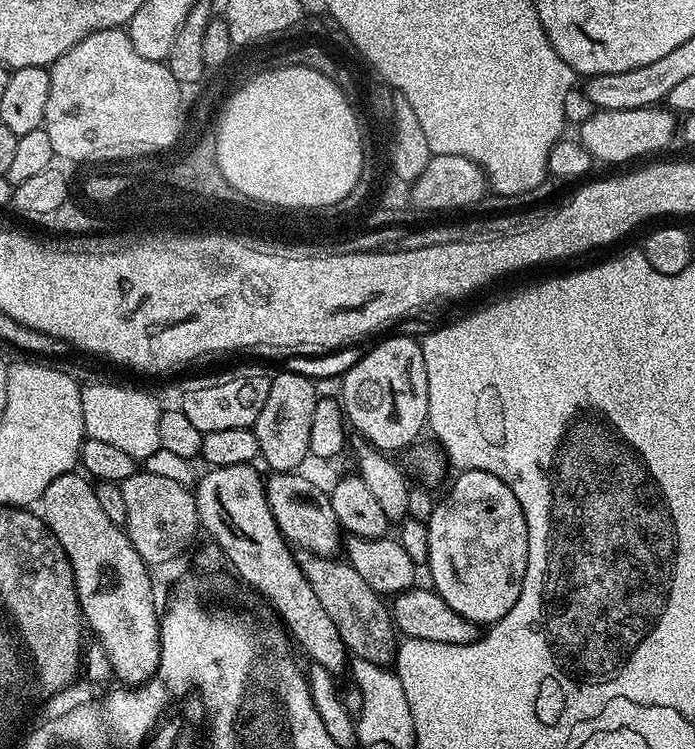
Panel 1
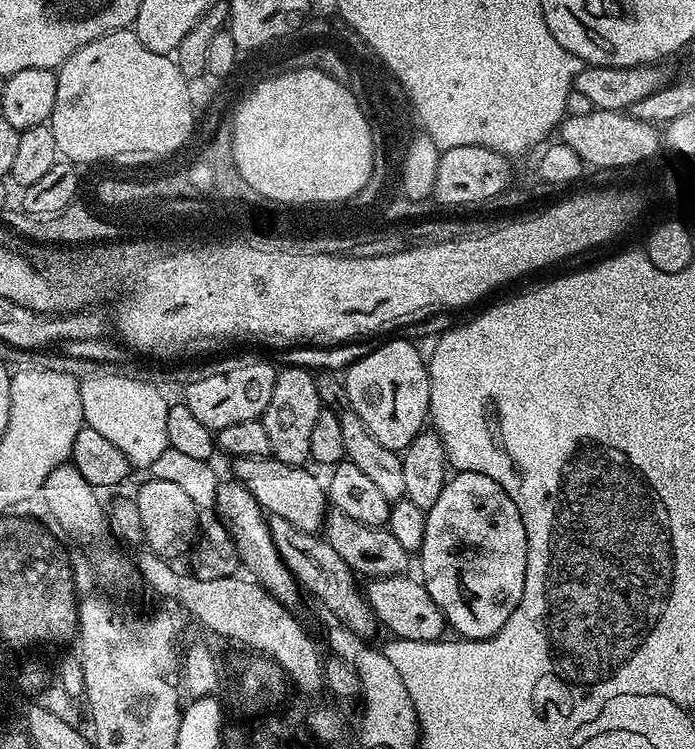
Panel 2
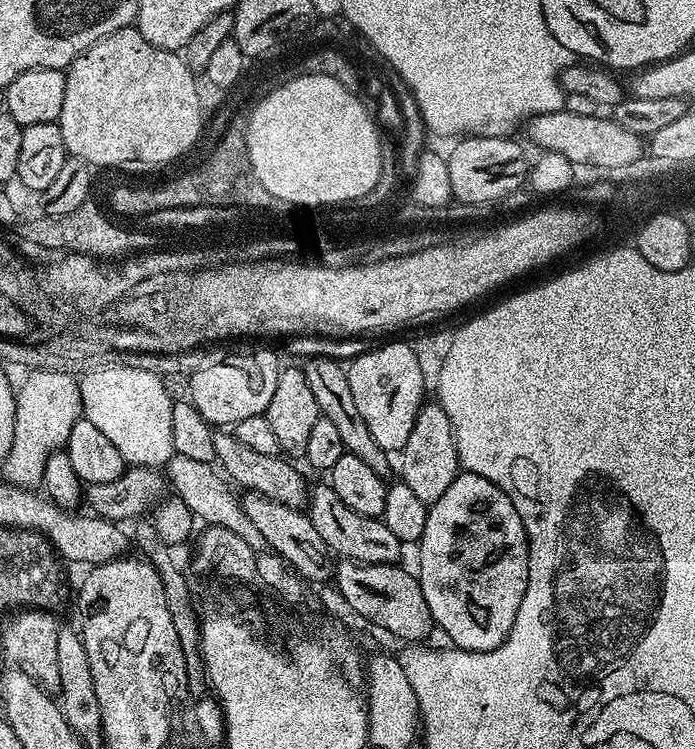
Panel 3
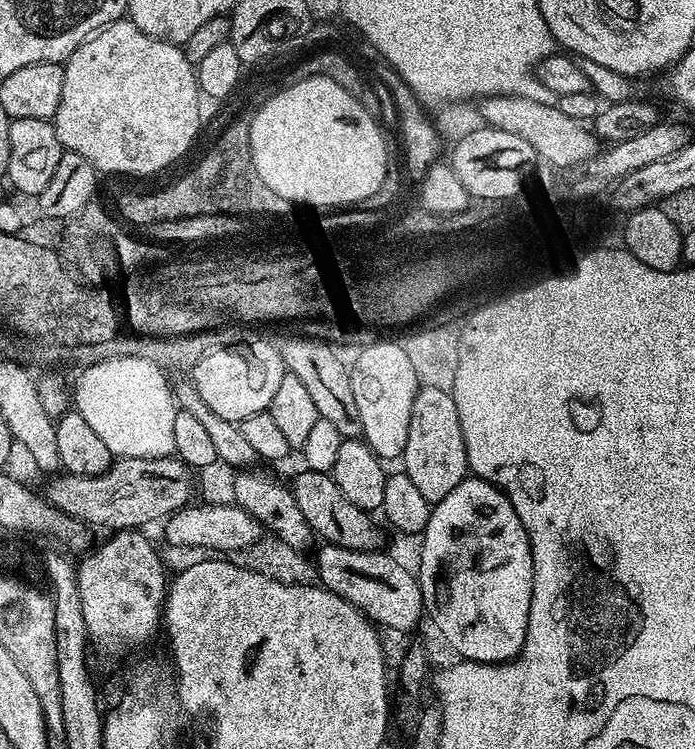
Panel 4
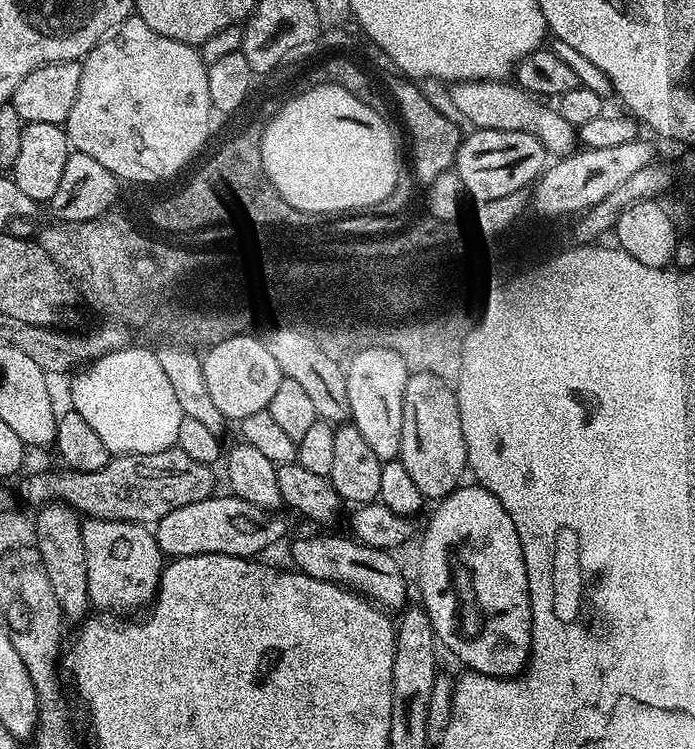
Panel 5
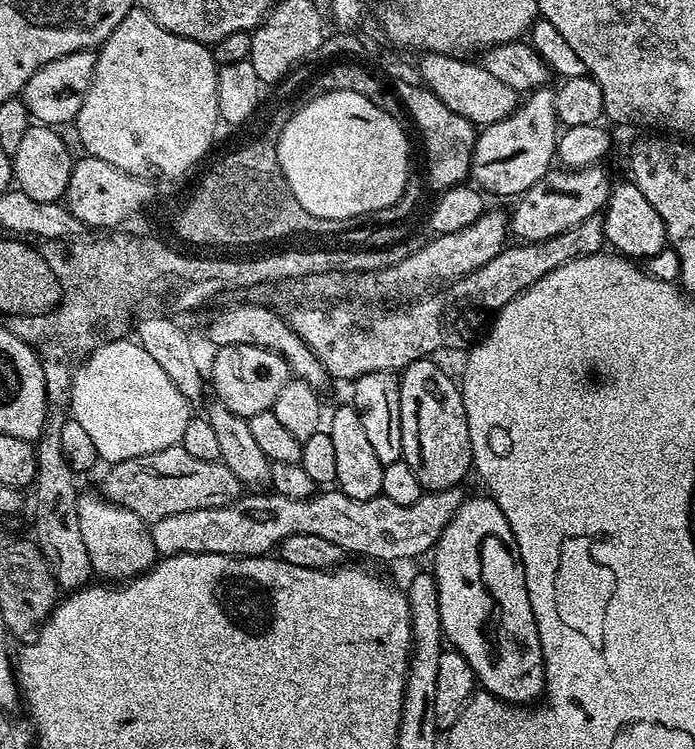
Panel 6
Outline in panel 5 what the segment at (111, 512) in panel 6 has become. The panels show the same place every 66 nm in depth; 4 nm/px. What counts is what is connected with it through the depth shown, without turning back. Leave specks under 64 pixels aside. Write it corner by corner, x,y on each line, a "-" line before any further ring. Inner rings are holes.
91,518
85,519
82,524
82,542
86,550
86,578
88,579
88,602
93,609
101,608
101,613
112,614
132,614
135,608
143,609
145,606
151,605
152,601
156,599
156,591
160,589
160,575
164,572
166,557
161,552
158,542
156,541
153,529
143,524
132,524
129,520
93,520

